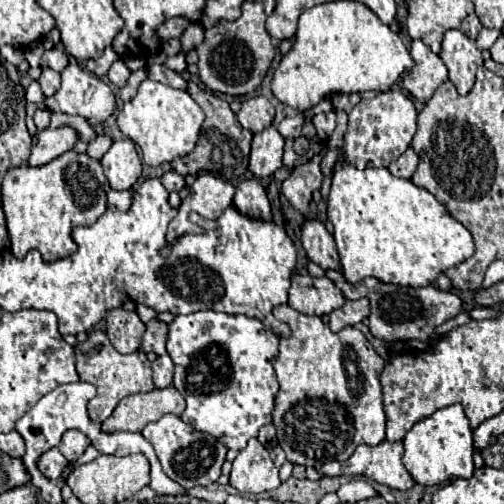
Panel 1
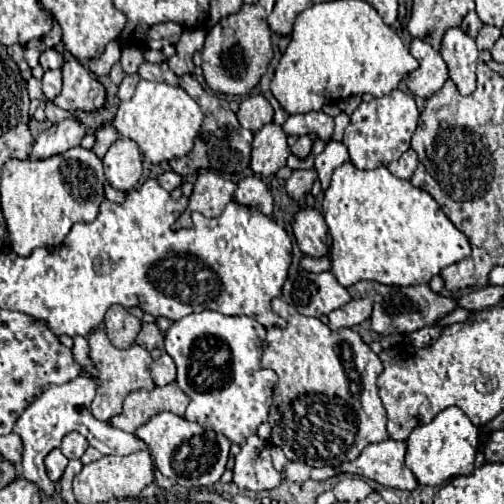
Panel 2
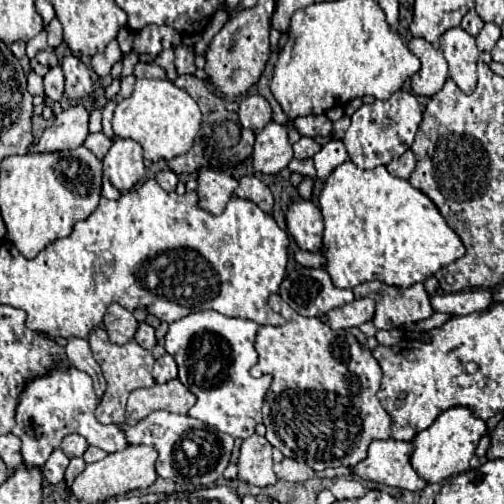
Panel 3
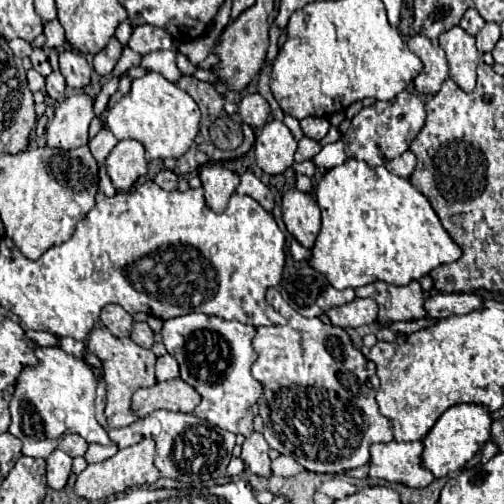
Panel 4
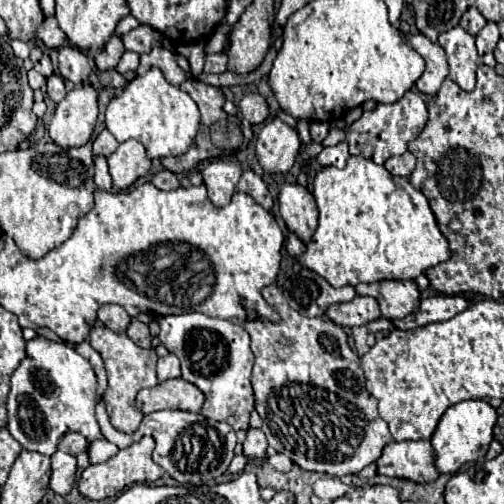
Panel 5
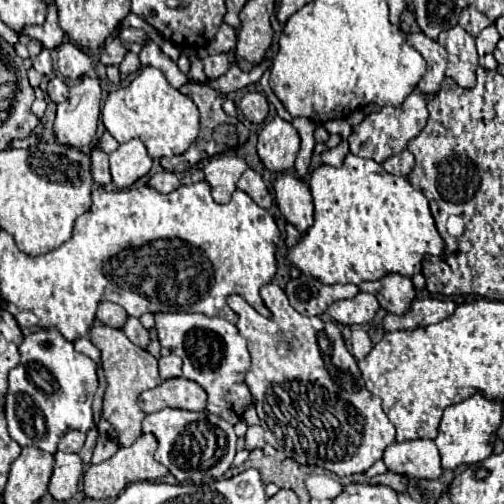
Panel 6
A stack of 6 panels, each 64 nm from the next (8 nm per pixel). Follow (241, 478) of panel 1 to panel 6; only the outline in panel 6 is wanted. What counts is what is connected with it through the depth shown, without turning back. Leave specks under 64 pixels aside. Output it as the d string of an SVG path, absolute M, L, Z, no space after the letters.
M248 426L246 432L246 450L254 450L254 448L262 448L264 442L264 430L260 426Z

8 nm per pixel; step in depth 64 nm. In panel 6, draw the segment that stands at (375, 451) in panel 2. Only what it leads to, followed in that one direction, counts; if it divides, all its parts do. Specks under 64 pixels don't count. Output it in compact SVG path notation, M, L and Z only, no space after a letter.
M434 440L394 442L384 452L384 464L390 472L412 478L438 480L444 474L440 452Z

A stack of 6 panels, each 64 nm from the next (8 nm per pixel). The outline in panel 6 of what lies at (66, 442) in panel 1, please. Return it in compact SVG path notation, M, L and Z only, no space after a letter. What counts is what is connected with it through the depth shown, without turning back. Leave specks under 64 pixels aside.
M70 430L58 444L58 450L60 452L80 452L80 448L84 446L84 440L86 440L86 434L80 432L80 430Z

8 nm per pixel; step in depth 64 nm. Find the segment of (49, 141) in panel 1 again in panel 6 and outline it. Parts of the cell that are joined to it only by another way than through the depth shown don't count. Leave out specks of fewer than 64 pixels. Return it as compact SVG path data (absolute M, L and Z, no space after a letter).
M84 76L70 88L68 100L58 104L54 134L58 142L86 148L90 146L100 118L100 80Z

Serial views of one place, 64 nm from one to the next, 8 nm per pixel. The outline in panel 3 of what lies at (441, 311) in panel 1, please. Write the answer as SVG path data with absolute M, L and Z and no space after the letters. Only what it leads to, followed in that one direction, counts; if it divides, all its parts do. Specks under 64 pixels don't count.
M364 282L354 288L356 298L372 298L376 302L374 326L378 330L400 328L402 324L420 322L434 314L430 306L430 296L422 284L412 284L408 288L388 286L384 282Z

